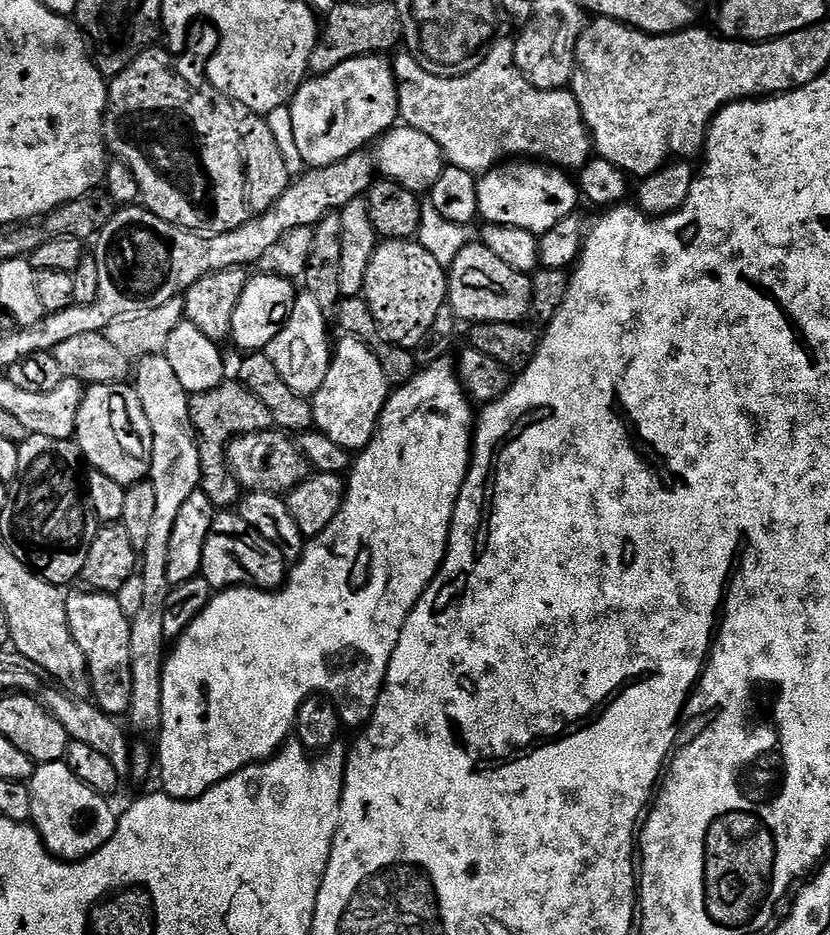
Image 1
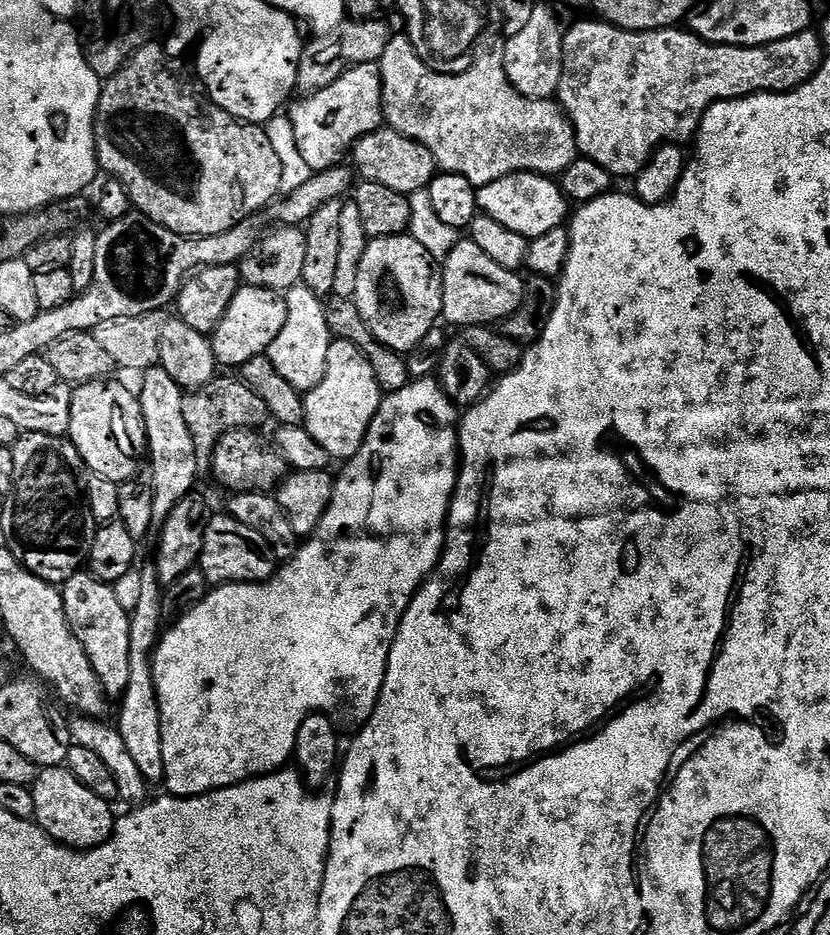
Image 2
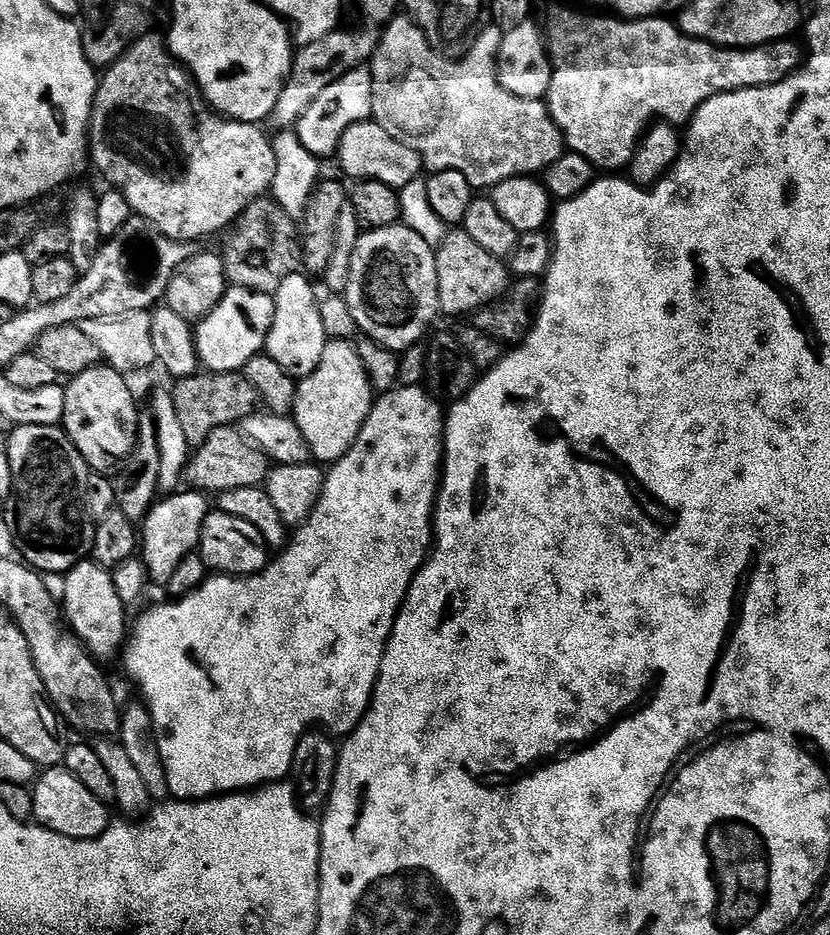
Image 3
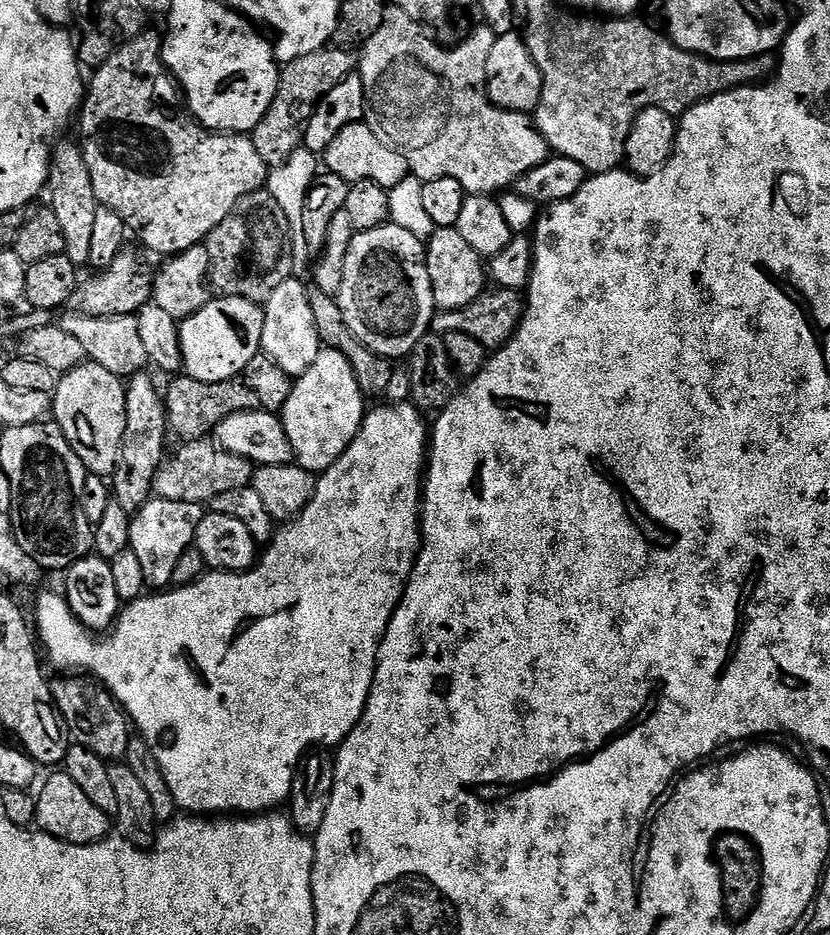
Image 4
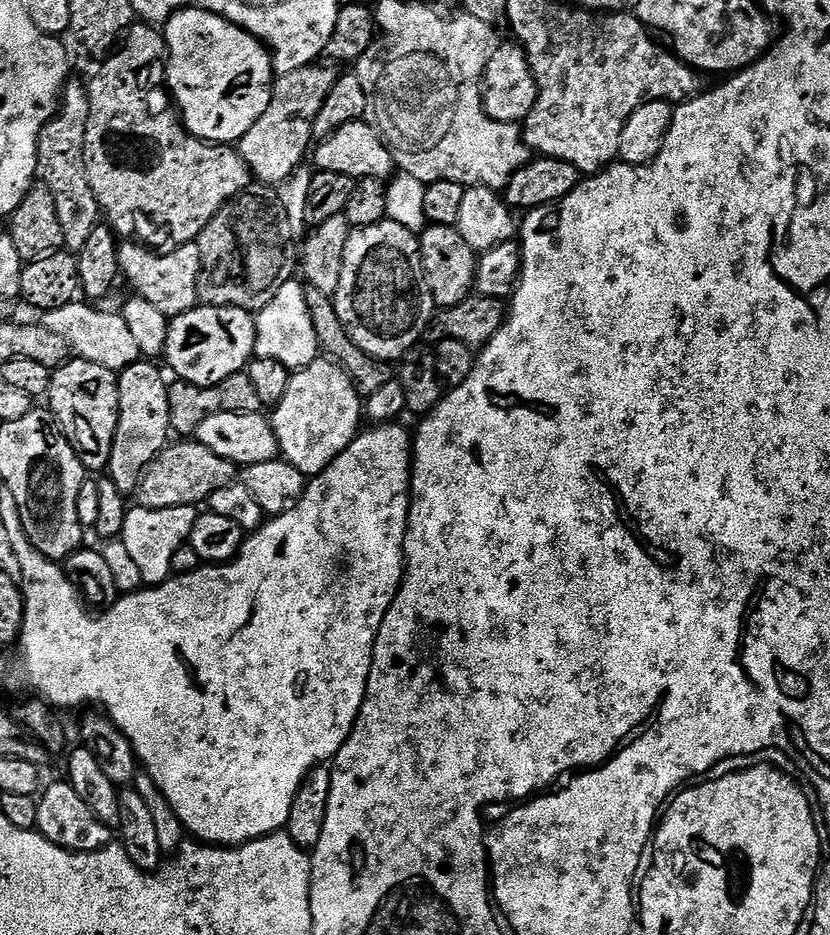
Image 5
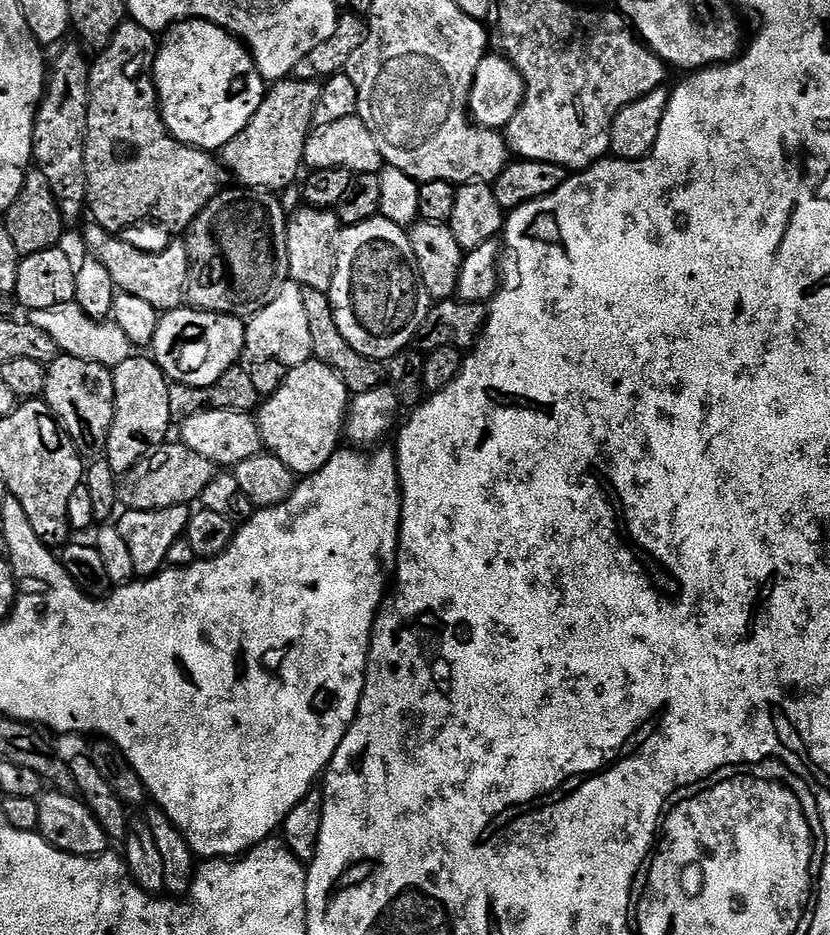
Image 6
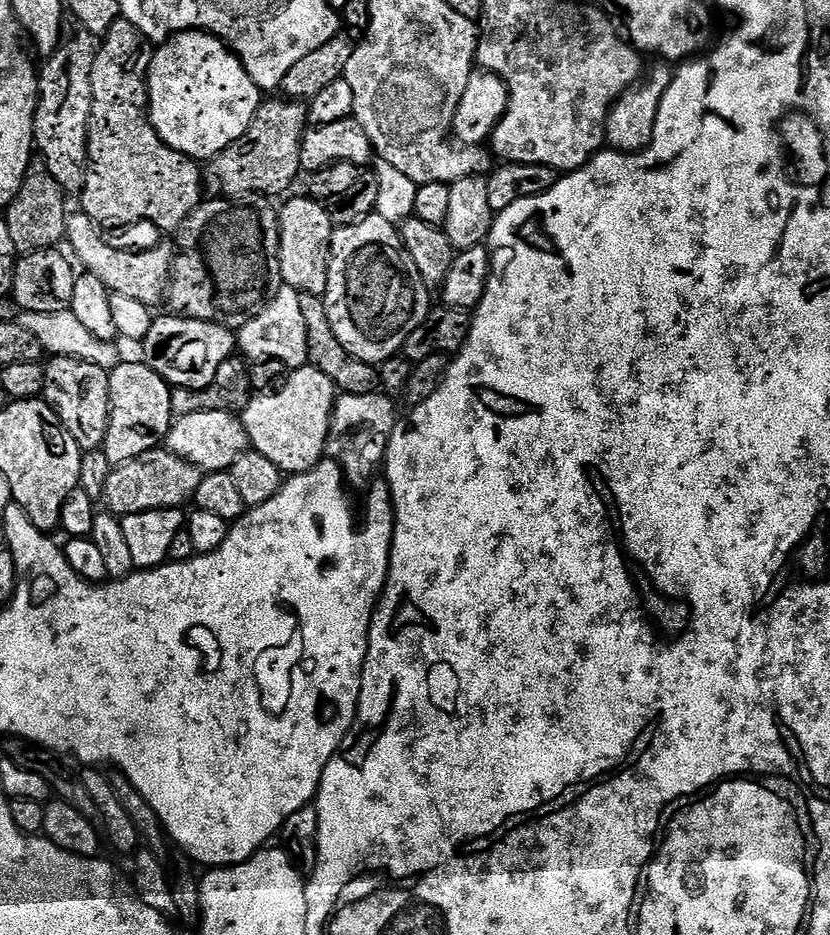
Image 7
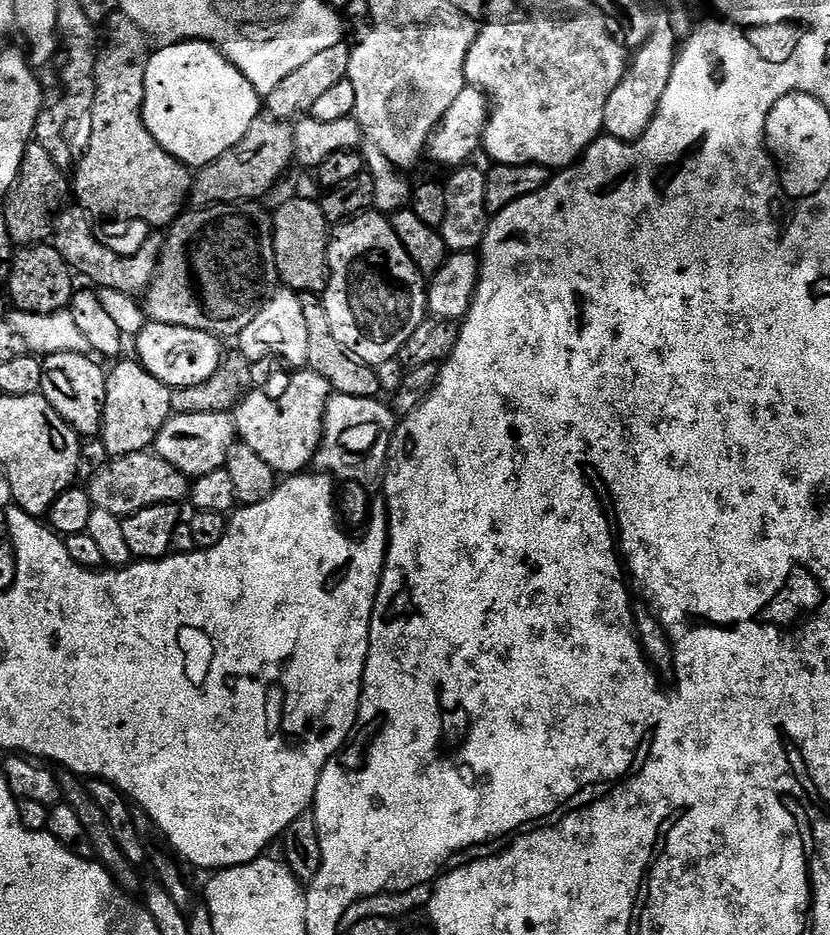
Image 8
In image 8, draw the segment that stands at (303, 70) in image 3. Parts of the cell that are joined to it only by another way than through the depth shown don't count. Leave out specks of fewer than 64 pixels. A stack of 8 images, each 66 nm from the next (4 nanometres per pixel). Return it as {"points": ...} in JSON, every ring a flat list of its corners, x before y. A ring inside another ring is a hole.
{"points":[[257,118,250,126,246,138,238,142,238,146,234,146,229,152,222,154,222,158,195,173,190,193,191,203,196,203,196,206,239,204,259,201,259,196,267,197,272,191,272,185,285,179,284,171,290,166,293,167,296,154,292,141,293,131,291,123]]}

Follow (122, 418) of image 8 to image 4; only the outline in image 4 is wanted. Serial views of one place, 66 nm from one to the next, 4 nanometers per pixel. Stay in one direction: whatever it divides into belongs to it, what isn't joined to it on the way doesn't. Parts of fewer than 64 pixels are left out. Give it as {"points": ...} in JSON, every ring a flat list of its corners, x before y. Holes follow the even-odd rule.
{"points":[[147,371,137,372,126,384,126,434,120,451,120,464,110,478,110,492,115,503,120,504,130,514,153,499,156,476,164,466,164,447,170,440,168,427,168,406,163,391,156,389]]}

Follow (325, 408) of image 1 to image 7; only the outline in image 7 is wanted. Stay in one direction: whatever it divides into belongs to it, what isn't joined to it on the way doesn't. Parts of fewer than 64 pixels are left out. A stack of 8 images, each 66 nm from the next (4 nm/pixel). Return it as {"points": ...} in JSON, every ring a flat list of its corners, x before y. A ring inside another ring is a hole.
{"points":[[311,366,295,369,275,390,253,395,244,407,242,419,251,447,285,474,309,472,325,459,337,399,336,383,322,370]]}

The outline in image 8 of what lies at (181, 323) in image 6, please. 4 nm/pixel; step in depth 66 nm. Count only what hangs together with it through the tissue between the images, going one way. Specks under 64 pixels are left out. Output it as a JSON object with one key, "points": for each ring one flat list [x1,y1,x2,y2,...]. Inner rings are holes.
{"points":[[145,323,143,330,134,338,135,359,146,371,167,384,173,390,191,390,196,384,205,384,218,370,222,359,221,337,211,336,202,330,186,330,186,326,166,326,165,324]]}

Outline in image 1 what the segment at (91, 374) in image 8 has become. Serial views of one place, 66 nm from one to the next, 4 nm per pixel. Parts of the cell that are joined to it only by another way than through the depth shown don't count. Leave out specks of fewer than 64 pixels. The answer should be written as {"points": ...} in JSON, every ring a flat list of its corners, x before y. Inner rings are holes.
{"points":[[131,383,91,385,80,404,74,439,81,457,87,463,89,460,95,471,106,474,106,478,114,478,114,482,125,486,149,479,154,434,150,430,150,418,146,418,146,410,142,410,142,402]]}

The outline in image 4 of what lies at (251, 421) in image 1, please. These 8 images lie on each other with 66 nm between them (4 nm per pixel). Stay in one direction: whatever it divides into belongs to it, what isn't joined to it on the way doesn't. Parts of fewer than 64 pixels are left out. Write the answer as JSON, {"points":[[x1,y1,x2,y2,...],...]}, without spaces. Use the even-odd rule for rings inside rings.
{"points":[[180,374,169,380,172,381,166,387,168,427,180,442,211,437,216,427,230,418,230,414,254,412,260,408,258,394,240,378,226,382,198,382,186,374]]}

